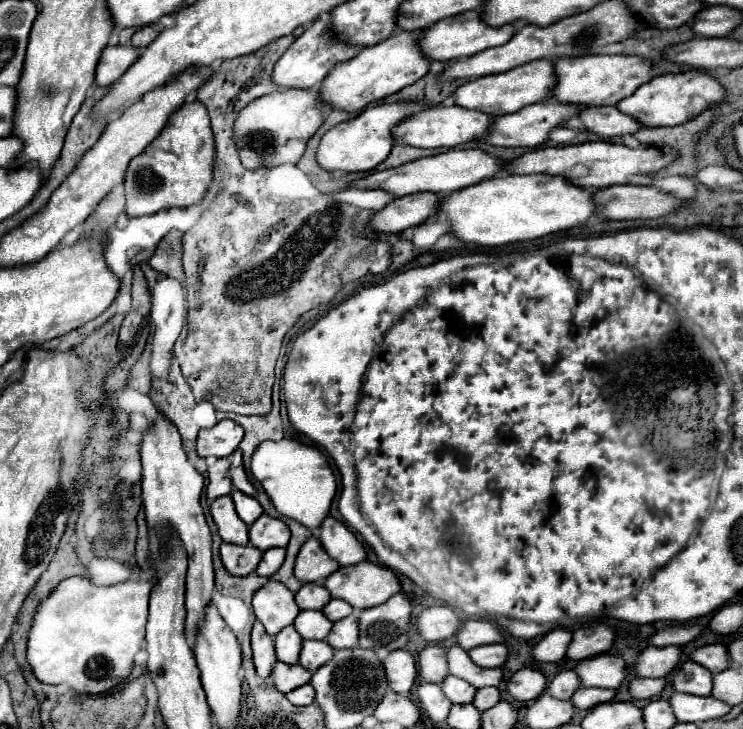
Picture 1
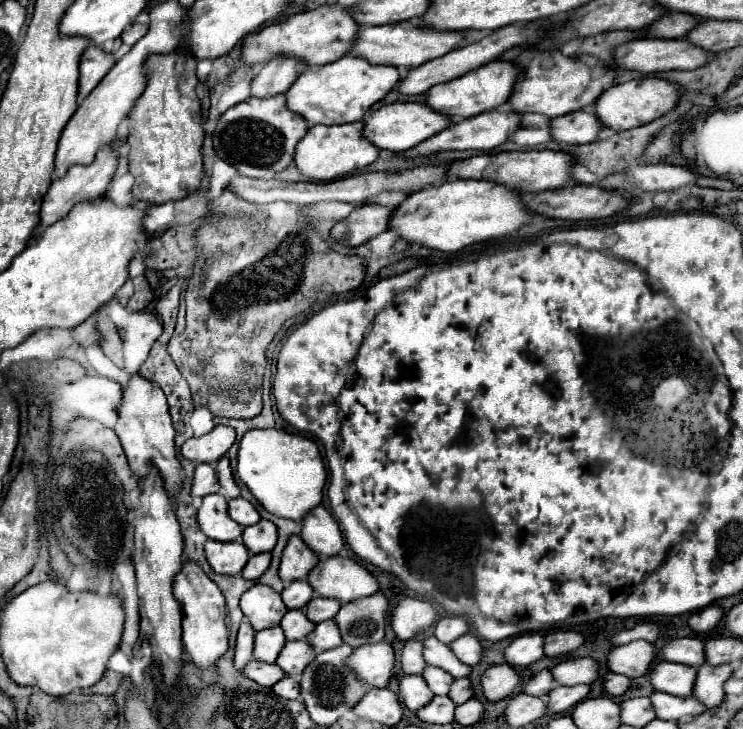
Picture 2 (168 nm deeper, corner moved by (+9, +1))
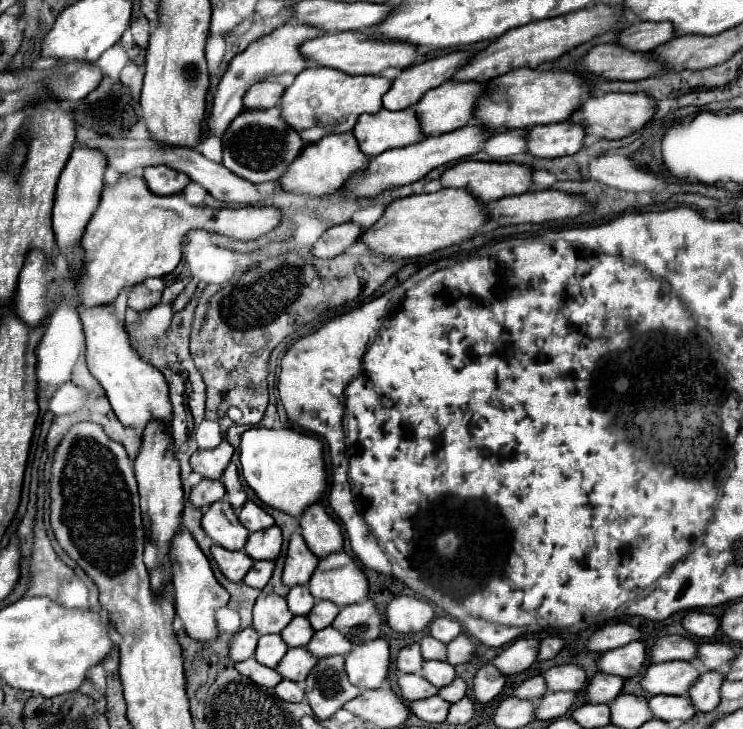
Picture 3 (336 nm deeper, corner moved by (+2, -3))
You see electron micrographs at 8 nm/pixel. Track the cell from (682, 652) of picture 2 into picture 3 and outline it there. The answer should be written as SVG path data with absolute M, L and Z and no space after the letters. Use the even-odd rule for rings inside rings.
M664 636L654 644L650 652L652 662L670 662L670 660L692 662L696 658L698 658L698 644L684 636Z

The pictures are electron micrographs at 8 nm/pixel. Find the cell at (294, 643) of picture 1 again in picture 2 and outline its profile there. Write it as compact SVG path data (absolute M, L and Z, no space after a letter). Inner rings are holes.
M279 626L259 630L255 634L255 648L253 648L253 658L261 662L275 662L279 656L281 648L285 644L285 634Z

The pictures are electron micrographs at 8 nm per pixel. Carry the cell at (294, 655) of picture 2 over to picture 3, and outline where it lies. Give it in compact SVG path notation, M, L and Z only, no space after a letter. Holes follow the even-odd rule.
M288 648L286 656L280 660L278 664L278 672L286 678L286 680L294 680L294 682L304 682L310 674L310 670L316 666L318 658L312 656L308 652L308 648Z

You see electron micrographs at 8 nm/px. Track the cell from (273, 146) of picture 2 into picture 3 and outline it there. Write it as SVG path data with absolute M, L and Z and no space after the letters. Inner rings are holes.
M280 106L240 112L226 128L222 144L224 144L222 164L230 168L230 172L234 172L236 176L242 176L254 184L280 180L288 170L288 166L294 162L294 158L306 146L300 134L294 128L286 126L286 122L282 120Z

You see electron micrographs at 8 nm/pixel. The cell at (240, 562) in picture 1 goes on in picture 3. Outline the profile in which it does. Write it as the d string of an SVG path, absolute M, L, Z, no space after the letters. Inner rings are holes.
M216 544L212 546L212 558L216 560L220 572L232 582L240 582L254 564L254 560L244 550L232 552L232 550L226 550Z

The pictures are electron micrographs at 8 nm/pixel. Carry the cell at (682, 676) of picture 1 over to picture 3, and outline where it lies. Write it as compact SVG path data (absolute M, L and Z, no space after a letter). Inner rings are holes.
M676 660L676 662L650 664L646 676L642 678L642 688L650 694L686 696L698 676L700 676L698 670L690 662Z

